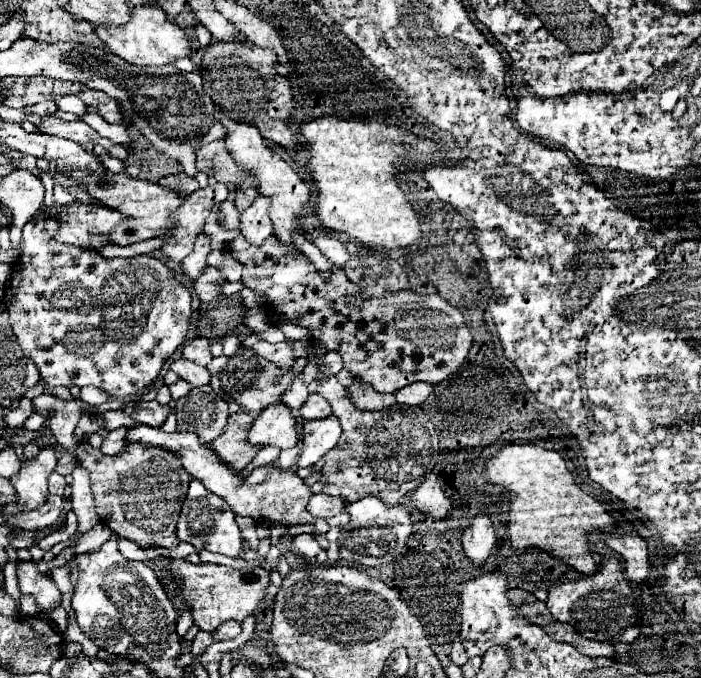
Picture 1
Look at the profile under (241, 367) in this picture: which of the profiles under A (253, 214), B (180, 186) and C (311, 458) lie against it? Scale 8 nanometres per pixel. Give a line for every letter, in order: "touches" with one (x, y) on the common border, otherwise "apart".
A: apart
B: apart
C: apart

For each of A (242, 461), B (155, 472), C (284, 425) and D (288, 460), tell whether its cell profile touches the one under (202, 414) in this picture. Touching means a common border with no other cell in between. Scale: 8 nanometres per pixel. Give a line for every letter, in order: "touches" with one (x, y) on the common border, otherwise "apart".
A: touches (222, 431)
B: apart
C: apart
D: apart

